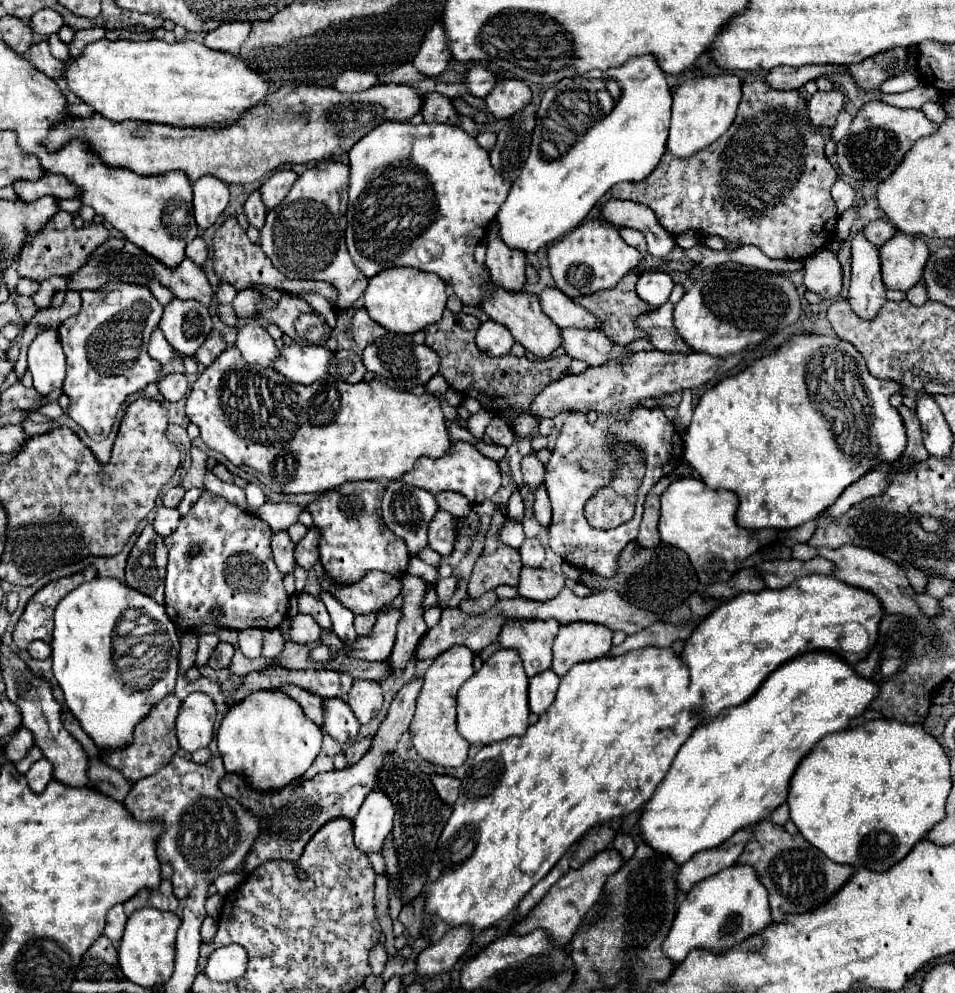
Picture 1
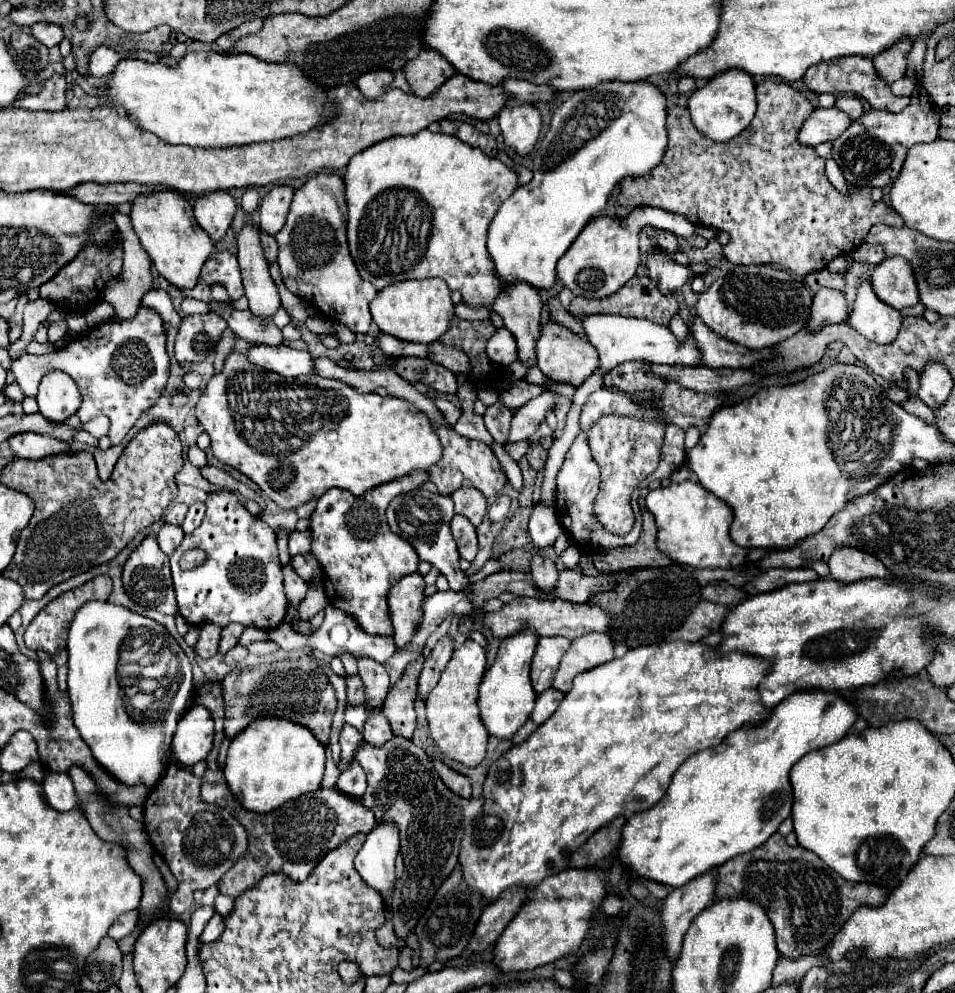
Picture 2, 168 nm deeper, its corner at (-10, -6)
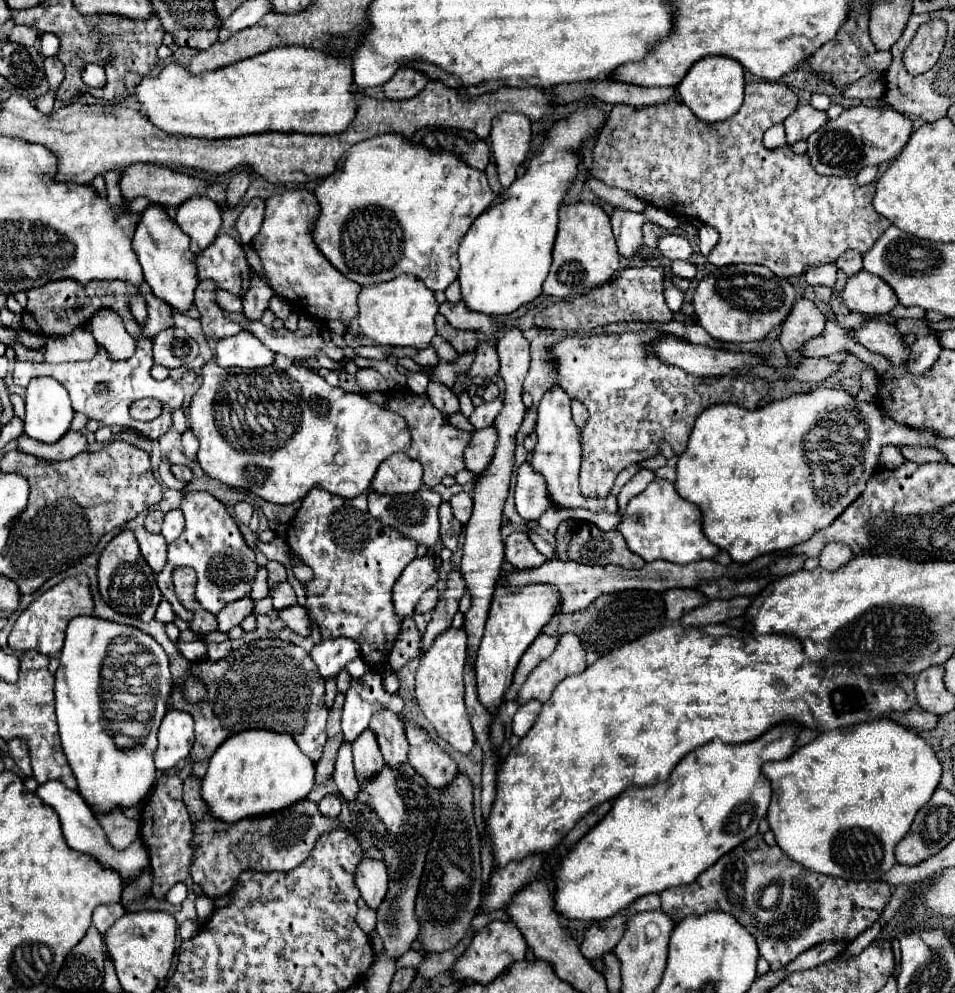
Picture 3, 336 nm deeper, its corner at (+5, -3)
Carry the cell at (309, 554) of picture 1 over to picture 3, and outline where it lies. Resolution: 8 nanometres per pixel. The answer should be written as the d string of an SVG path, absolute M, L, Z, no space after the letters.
M269 561L267 563L267 581L269 581L269 589L277 587L277 583L287 581L285 567L281 563L277 563L277 561Z

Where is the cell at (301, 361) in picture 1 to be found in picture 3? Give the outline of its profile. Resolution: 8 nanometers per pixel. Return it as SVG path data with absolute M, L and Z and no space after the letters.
M241 331L233 337L225 337L217 341L215 347L215 361L221 367L267 367L273 365L275 353L269 351L253 333Z

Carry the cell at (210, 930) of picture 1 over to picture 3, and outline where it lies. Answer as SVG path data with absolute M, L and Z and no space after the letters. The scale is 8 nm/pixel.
M199 895L197 897L196 910L197 910L197 923L205 923L211 915L213 915L213 905L211 905L211 901L209 899L205 899L203 895Z

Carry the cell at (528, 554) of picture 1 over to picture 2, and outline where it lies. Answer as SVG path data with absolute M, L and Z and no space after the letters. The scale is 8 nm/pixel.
M538 502L532 516L530 516L528 532L532 536L532 544L538 550L554 546L556 538L564 532L564 528L560 526L556 508L546 508L546 506L542 506L542 502Z

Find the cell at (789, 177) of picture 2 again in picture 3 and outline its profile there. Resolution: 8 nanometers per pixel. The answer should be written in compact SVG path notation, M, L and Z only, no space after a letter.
M771 81L747 83L741 109L721 123L701 123L681 101L667 101L641 109L615 105L595 141L591 175L679 219L695 217L715 227L721 233L721 241L707 259L717 267L735 263L765 265L777 277L793 277L805 273L811 265L835 263L845 251L867 253L877 237L891 225L885 217L877 215L871 205L877 183L871 181L861 187L855 177L821 177L813 171L807 155L797 155L791 147L763 147L763 133L783 123L795 107L797 95L783 83Z

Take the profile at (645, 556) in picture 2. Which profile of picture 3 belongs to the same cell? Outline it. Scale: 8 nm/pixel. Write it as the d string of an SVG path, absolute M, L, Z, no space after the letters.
M585 525L569 541L569 561L585 565L619 565L625 569L641 569L645 561L627 549L619 531L601 531L599 527Z

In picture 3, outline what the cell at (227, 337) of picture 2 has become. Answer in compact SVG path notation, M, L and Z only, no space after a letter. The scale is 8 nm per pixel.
M201 281L197 291L195 291L195 305L201 313L201 325L203 325L203 333L207 337L213 339L221 339L221 337L231 337L235 333L239 333L243 327L237 321L227 319L225 311L219 307L217 299L215 299L215 291L217 291L217 283Z

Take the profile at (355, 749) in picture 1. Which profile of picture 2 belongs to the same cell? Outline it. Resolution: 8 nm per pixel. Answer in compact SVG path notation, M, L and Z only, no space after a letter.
M352 762L352 766L348 766L340 778L338 778L338 784L336 788L348 796L354 796L354 798L362 798L364 790L366 790L366 774L362 770L362 766L358 762Z

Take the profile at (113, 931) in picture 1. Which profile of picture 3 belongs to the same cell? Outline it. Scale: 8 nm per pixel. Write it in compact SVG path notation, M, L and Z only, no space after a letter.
M109 903L109 905L99 905L93 911L93 925L99 929L99 933L105 933L119 917L123 917L125 909L121 903Z

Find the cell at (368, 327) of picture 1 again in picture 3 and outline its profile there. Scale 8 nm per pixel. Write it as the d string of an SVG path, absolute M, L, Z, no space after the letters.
M427 347L427 349L399 349L397 357L411 357L417 365L423 365L423 367L433 367L439 361L437 351L433 347Z

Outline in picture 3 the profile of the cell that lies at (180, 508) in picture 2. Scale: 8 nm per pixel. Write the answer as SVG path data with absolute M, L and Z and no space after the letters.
M155 509L155 511L151 511L147 517L145 517L145 529L149 531L149 533L159 533L161 531L161 525L163 525L163 517L165 517L165 513L163 511L159 511L159 509Z

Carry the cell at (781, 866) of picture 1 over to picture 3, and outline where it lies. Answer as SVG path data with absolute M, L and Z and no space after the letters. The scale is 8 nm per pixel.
M763 835L741 843L723 855L697 881L661 893L661 909L679 923L689 915L703 915L695 909L719 909L733 915L759 945L771 971L779 971L799 953L825 941L849 941L871 927L889 903L891 887L885 881L853 883L831 875L815 873L791 861L781 847L769 847Z

